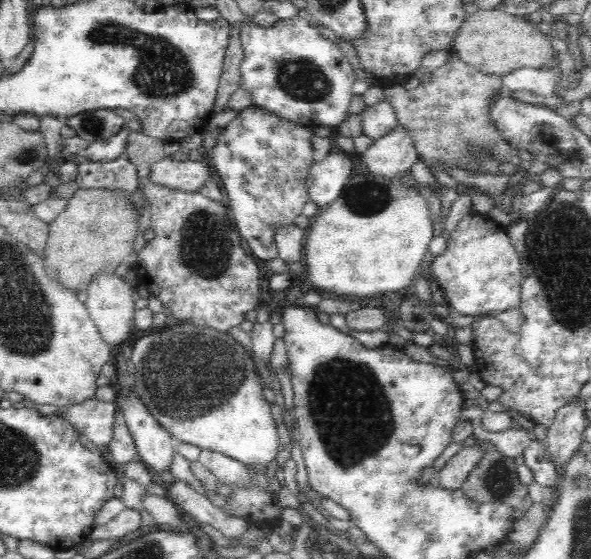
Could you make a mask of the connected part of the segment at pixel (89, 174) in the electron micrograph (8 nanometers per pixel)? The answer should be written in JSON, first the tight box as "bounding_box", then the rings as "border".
{"bounding_box":[77,152,144,222],"border":[[[125,152],[119,160],[107,164],[86,161],[77,168],[79,190],[108,190],[123,192],[134,208],[136,222],[140,221],[144,209],[144,188],[139,183],[136,167],[126,158]]]}

